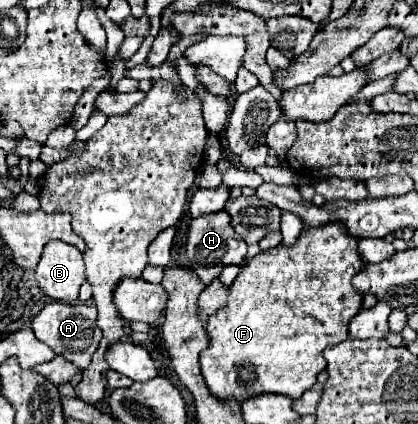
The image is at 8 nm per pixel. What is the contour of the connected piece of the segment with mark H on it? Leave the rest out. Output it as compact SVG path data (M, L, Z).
M226 210L212 212L210 216L202 216L190 222L188 242L186 242L186 262L190 270L196 270L198 278L208 286L226 264L240 264L246 256L246 242L234 232L230 214Z

